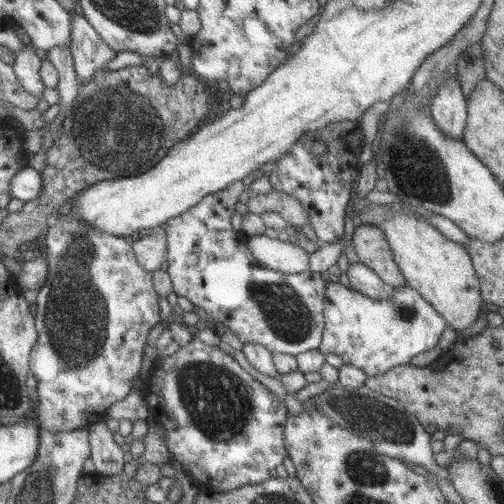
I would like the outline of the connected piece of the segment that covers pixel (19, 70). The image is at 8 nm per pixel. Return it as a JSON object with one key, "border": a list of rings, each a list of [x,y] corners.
{"border":[[[31,43],[25,46],[25,50],[15,53],[14,71],[25,90],[34,94],[38,100],[43,100],[46,87],[41,74],[43,60],[35,53],[36,49],[37,46]]]}

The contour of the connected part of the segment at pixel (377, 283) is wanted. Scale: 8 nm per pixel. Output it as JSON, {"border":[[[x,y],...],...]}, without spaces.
{"border":[[[359,261],[349,264],[346,276],[350,287],[368,298],[387,299],[393,292],[391,285],[383,283],[375,271]]]}

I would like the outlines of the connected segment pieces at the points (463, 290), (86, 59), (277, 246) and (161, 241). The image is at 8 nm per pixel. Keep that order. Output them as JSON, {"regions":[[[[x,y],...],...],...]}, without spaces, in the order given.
{"regions":[[[[393,215],[378,226],[385,234],[393,260],[411,289],[446,321],[446,328],[459,332],[478,318],[484,305],[479,280],[466,248],[443,236],[425,219],[411,215]]],[[[80,9],[75,10],[71,18],[73,41],[70,49],[74,52],[75,69],[77,69],[80,84],[83,84],[87,83],[95,71],[106,69],[105,64],[115,58],[116,52],[99,38]]],[[[259,235],[248,237],[247,248],[259,266],[283,274],[297,274],[309,266],[309,254],[303,250],[301,243],[281,242],[277,238]]],[[[162,225],[133,242],[133,252],[143,270],[152,273],[159,269],[161,262],[166,260],[166,242],[167,236]]]]}

